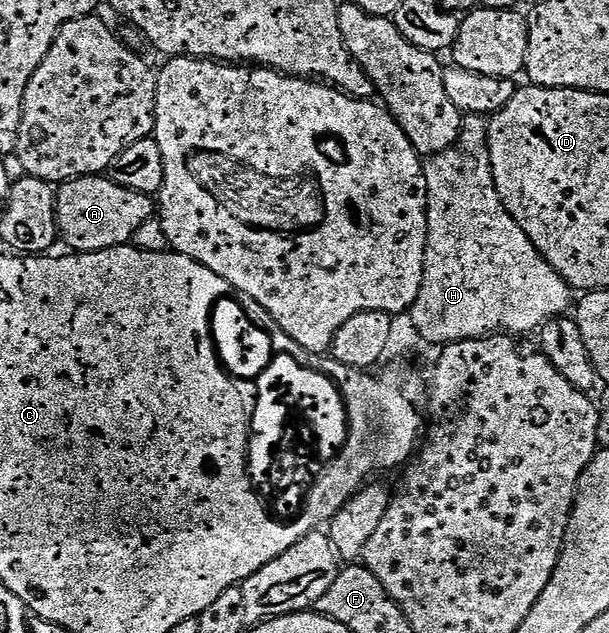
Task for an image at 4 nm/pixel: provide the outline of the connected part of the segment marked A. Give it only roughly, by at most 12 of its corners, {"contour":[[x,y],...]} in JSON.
{"contour":[[106,176],[57,187],[74,252],[125,246],[155,217],[149,194]]}

